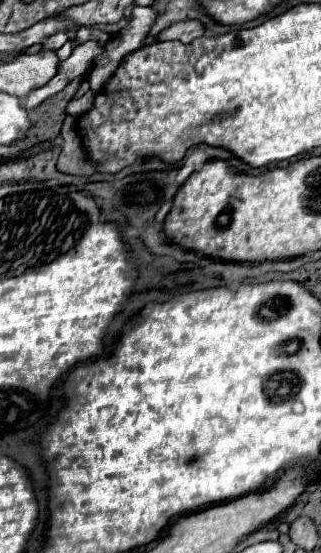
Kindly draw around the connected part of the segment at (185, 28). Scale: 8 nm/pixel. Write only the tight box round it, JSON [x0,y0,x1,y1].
[158,20,206,44]

